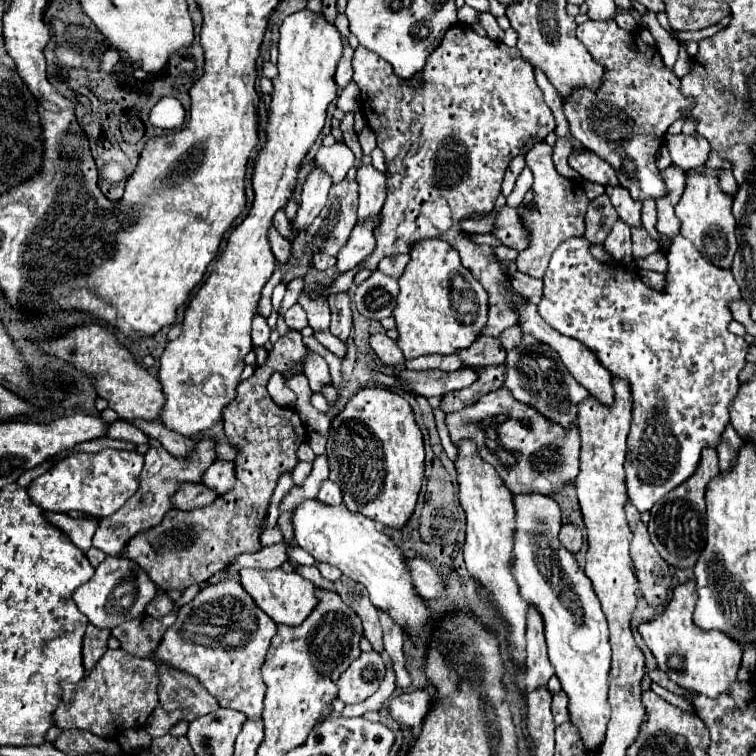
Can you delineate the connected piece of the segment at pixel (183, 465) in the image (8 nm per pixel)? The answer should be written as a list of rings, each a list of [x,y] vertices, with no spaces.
[[[200,438],[196,440],[196,454],[192,458],[188,458],[188,462],[180,462],[176,458],[172,458],[164,448],[150,448],[148,454],[144,456],[144,468],[140,474],[140,486],[136,490],[136,494],[124,504],[124,508],[120,508],[114,516],[102,518],[100,526],[92,538],[92,546],[102,550],[108,556],[118,556],[118,552],[126,546],[126,542],[136,536],[138,532],[146,532],[152,526],[160,524],[160,520],[164,518],[164,514],[172,508],[170,498],[176,492],[178,484],[182,482],[200,482],[202,472],[216,460],[216,440],[214,438]]]

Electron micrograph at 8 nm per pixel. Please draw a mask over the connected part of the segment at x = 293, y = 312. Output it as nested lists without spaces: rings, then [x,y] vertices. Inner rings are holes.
[[[294,304],[290,310],[286,310],[284,318],[286,318],[286,324],[290,328],[302,330],[304,326],[308,326],[308,316],[306,316],[306,312],[304,312],[304,308],[300,304]]]

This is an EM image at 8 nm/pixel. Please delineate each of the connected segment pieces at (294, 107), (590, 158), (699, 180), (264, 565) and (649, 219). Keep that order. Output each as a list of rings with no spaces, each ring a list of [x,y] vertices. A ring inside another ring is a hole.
[[[304,8],[288,16],[280,26],[278,50],[278,76],[272,80],[272,108],[266,126],[268,142],[256,156],[252,176],[252,210],[244,222],[232,230],[222,256],[214,264],[214,272],[210,272],[188,304],[184,312],[184,332],[168,342],[160,358],[158,378],[166,394],[162,424],[188,438],[200,438],[206,430],[216,426],[222,420],[224,408],[236,398],[244,356],[252,350],[252,314],[256,312],[264,284],[276,268],[276,258],[266,240],[272,216],[284,208],[292,196],[298,166],[316,142],[326,120],[326,108],[338,94],[334,72],[344,46],[338,28],[330,24],[322,12]]]
[[[592,152],[586,154],[578,154],[578,156],[570,156],[568,164],[586,180],[600,184],[600,186],[620,186],[616,172],[612,170],[612,166],[608,166],[608,162],[604,162],[602,158],[598,158]]]
[[[694,168],[694,170],[686,172],[686,190],[684,190],[680,202],[676,204],[676,216],[682,224],[680,234],[686,236],[698,248],[698,252],[704,258],[708,258],[708,262],[712,262],[714,266],[720,266],[720,268],[730,268],[734,252],[738,248],[736,232],[734,232],[736,220],[730,212],[732,200],[724,192],[720,192],[716,174],[718,174],[716,170],[704,172],[704,168]]]
[[[286,542],[282,544],[274,544],[270,548],[262,548],[258,552],[250,552],[250,554],[240,554],[232,566],[228,566],[224,570],[224,576],[230,578],[230,576],[236,576],[244,566],[248,568],[258,568],[258,570],[274,570],[278,568],[282,562],[286,562],[288,556],[286,556]]]
[[[646,200],[642,206],[642,226],[656,241],[660,239],[661,235],[656,230],[656,202],[654,200]]]

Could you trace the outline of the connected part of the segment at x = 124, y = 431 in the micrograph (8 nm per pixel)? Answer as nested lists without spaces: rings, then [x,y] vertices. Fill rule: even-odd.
[[[116,420],[108,426],[108,438],[116,438],[116,440],[124,440],[124,442],[132,442],[132,444],[142,444],[148,442],[146,434],[140,432],[134,424],[124,422],[124,420]]]

